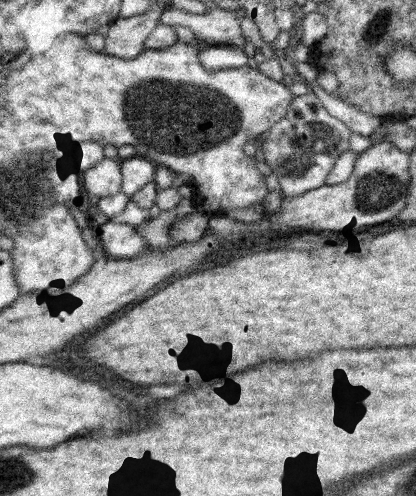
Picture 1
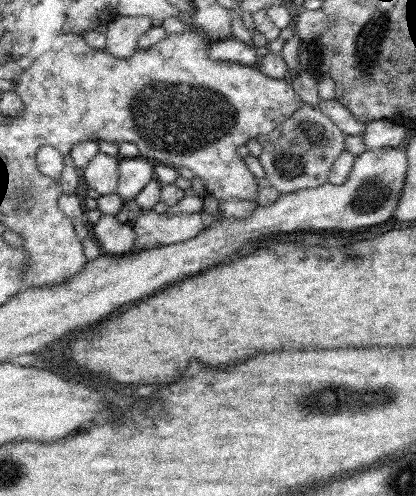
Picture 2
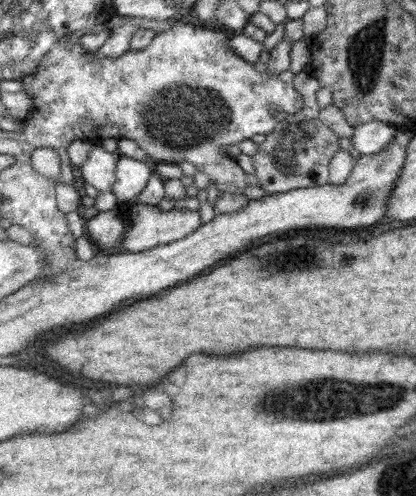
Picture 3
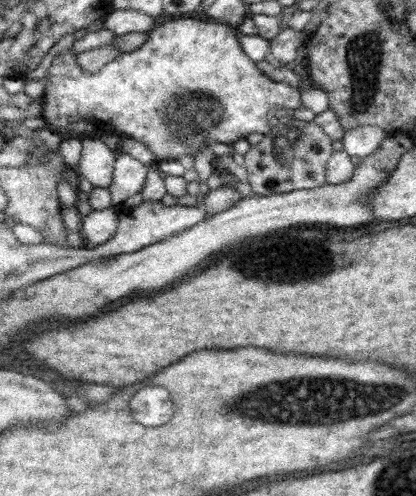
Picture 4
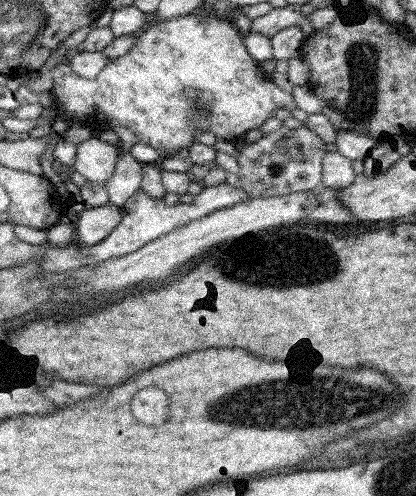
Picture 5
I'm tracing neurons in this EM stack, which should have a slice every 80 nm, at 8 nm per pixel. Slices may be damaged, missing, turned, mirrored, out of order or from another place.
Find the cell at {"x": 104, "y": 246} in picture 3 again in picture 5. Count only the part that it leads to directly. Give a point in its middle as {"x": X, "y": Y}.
{"x": 93, "y": 226}

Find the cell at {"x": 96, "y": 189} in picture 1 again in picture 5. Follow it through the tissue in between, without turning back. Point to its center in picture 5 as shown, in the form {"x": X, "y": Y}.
{"x": 96, "y": 160}

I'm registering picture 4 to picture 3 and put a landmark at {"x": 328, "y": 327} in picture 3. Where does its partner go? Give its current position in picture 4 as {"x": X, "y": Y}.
{"x": 328, "y": 327}

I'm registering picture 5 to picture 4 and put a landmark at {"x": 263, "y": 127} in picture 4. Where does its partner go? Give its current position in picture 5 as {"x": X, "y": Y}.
{"x": 263, "y": 127}

